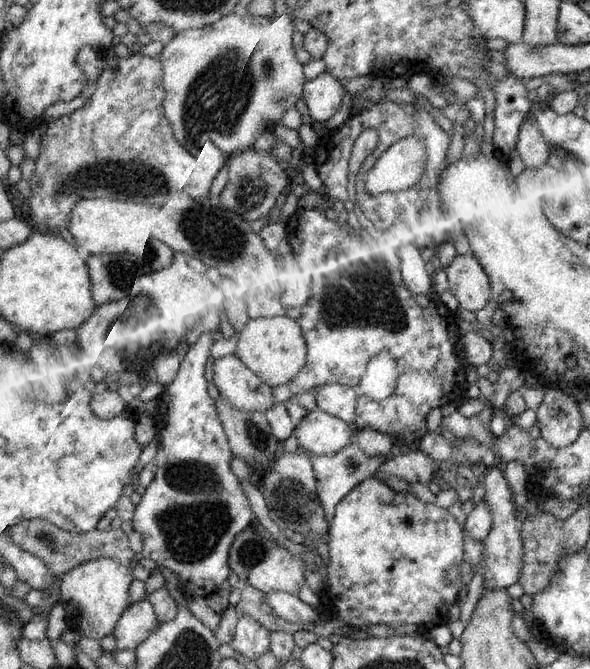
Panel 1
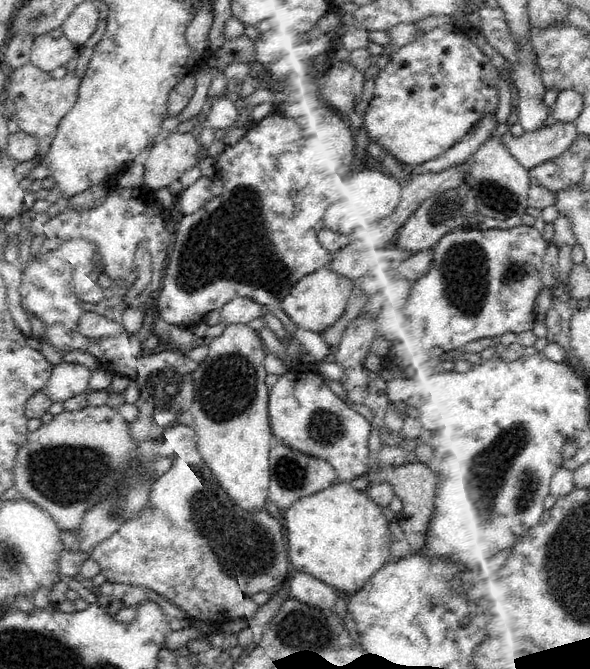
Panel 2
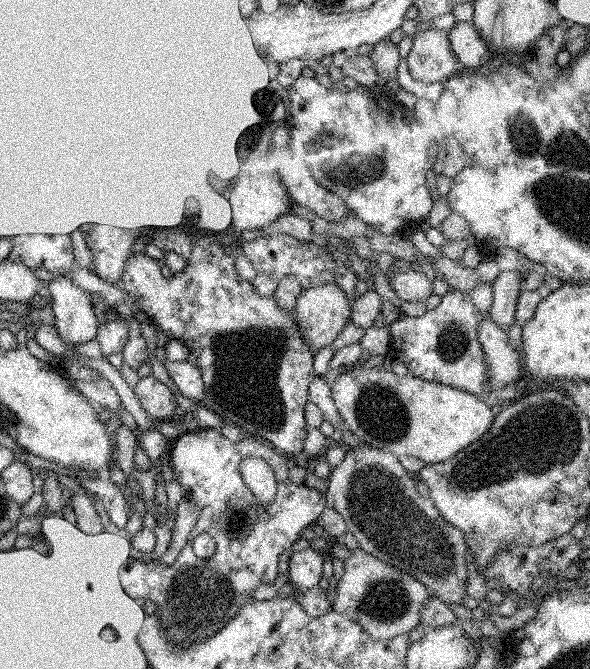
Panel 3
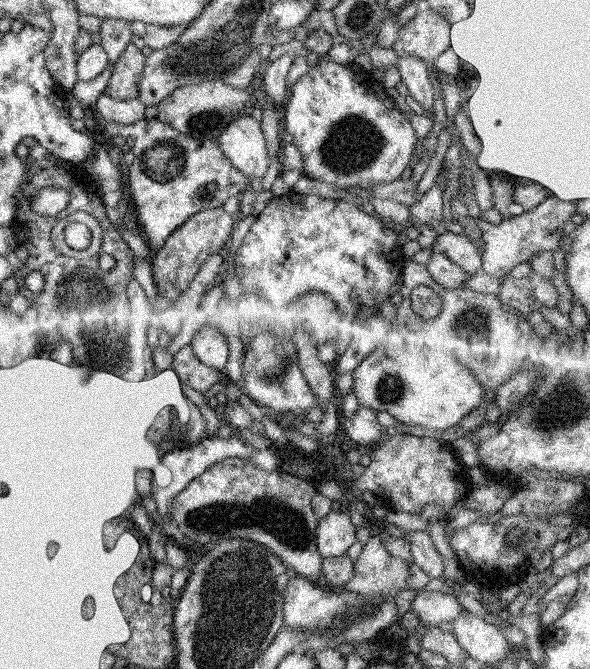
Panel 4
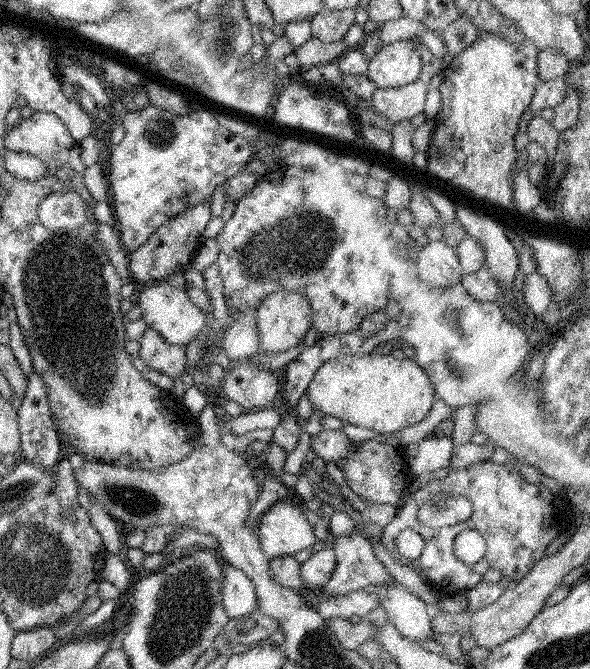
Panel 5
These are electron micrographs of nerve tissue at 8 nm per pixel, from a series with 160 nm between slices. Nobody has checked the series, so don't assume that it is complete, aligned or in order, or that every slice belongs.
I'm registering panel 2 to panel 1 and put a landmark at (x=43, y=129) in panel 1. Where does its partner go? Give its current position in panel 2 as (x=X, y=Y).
(x=209, y=620)

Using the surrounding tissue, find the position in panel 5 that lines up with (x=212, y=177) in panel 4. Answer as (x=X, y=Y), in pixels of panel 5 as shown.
(x=208, y=154)

